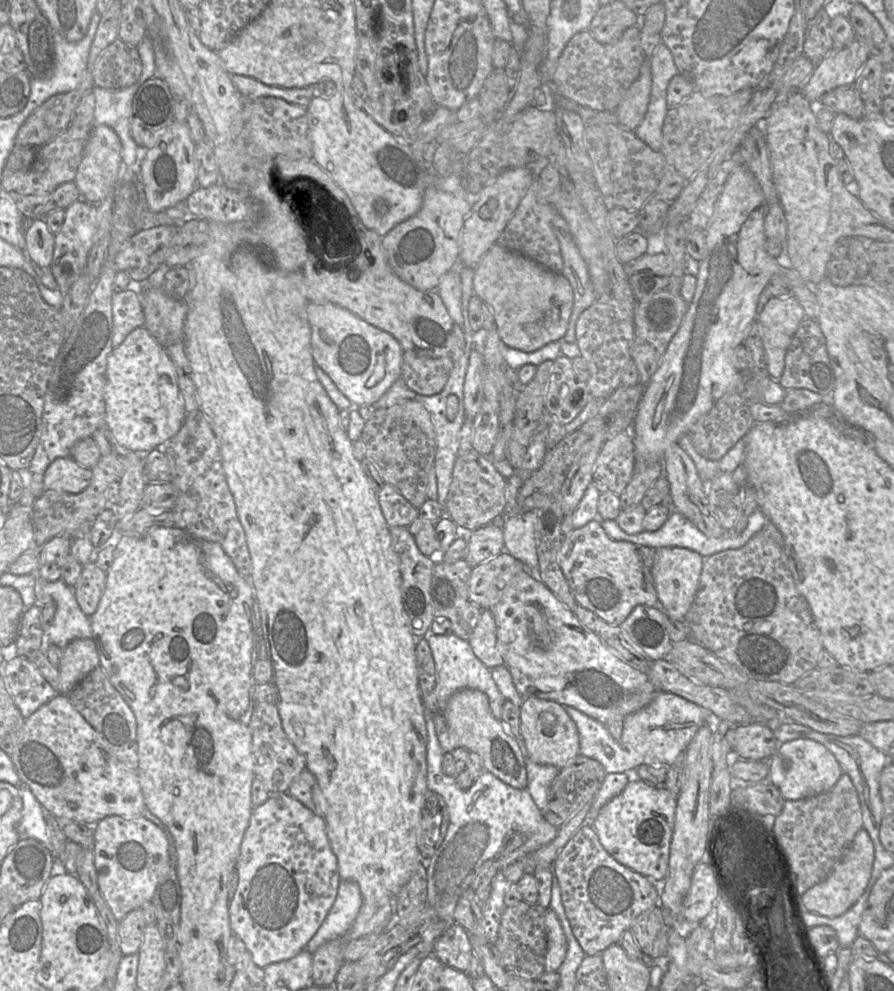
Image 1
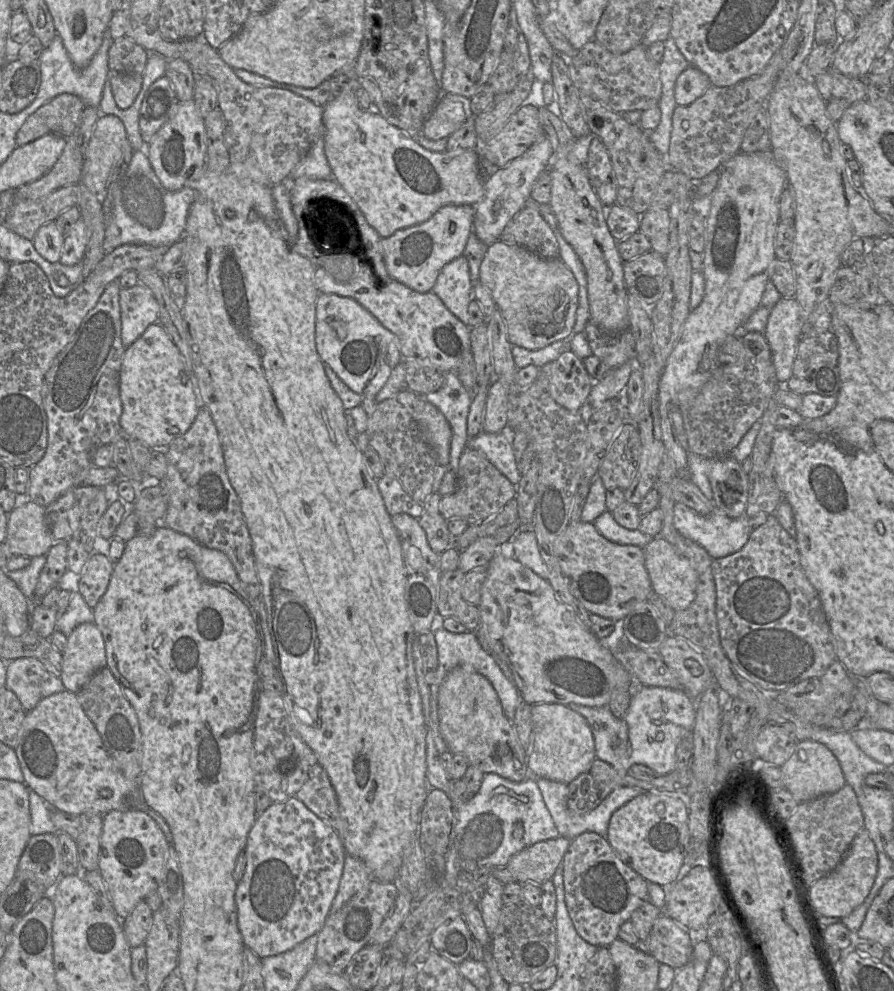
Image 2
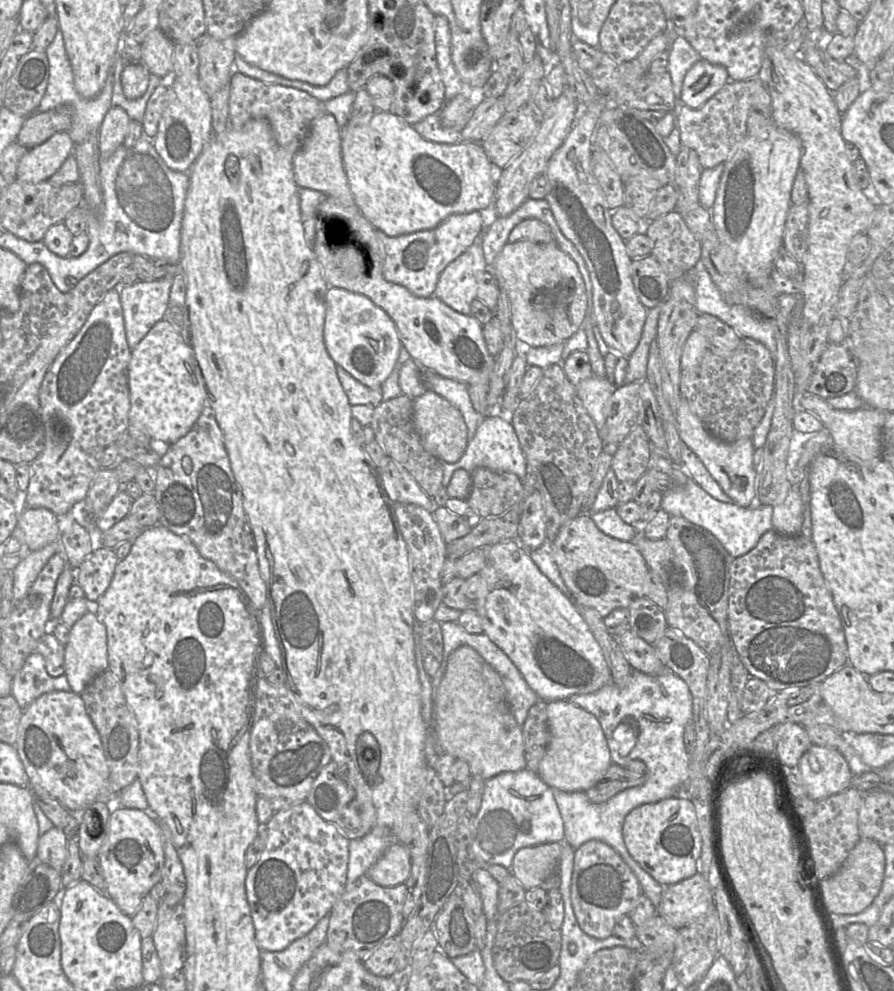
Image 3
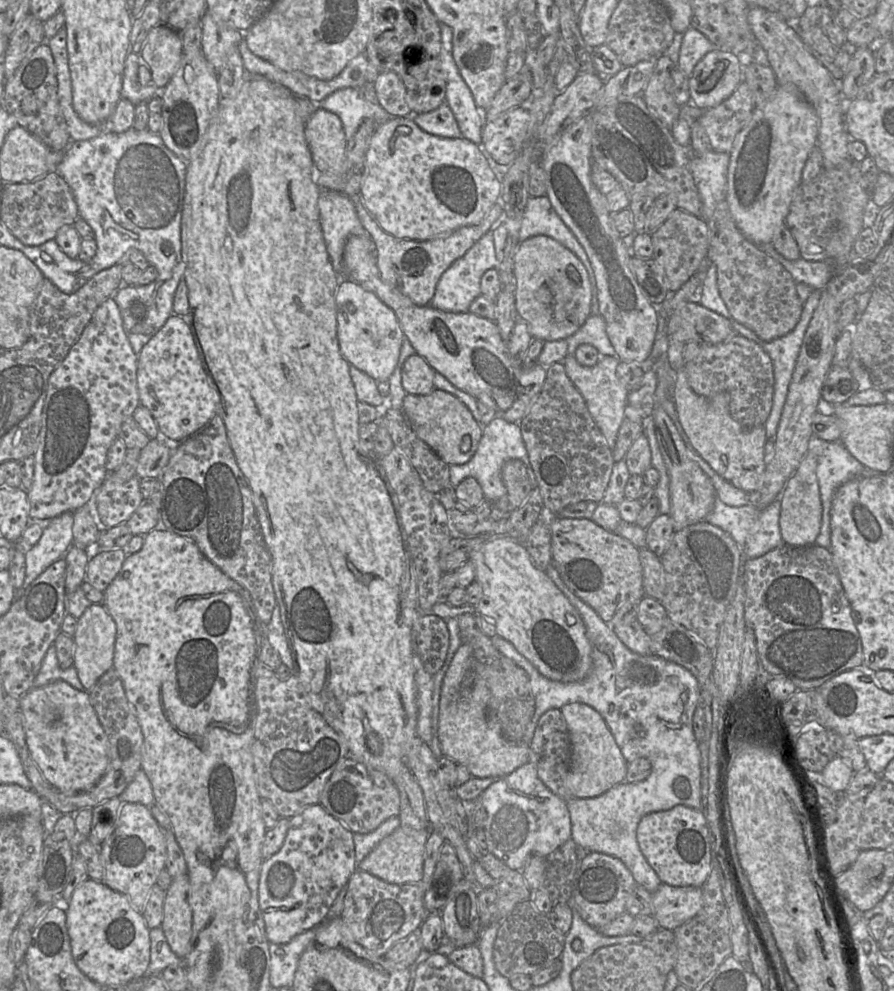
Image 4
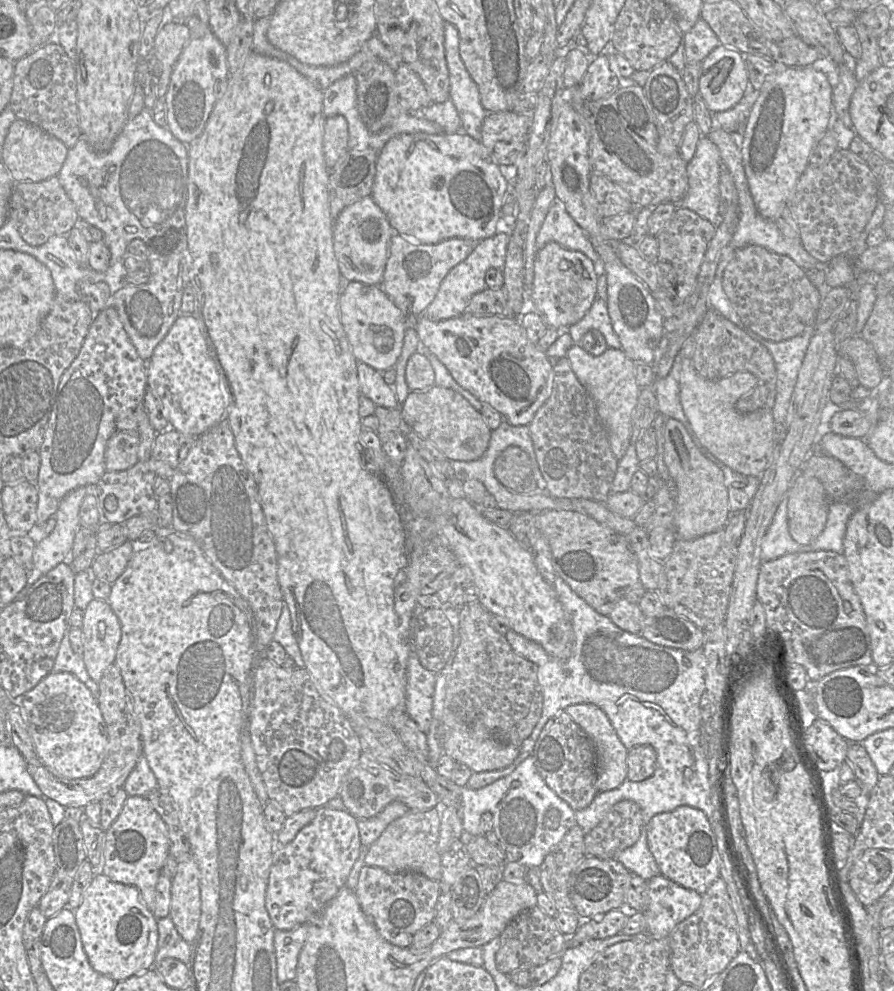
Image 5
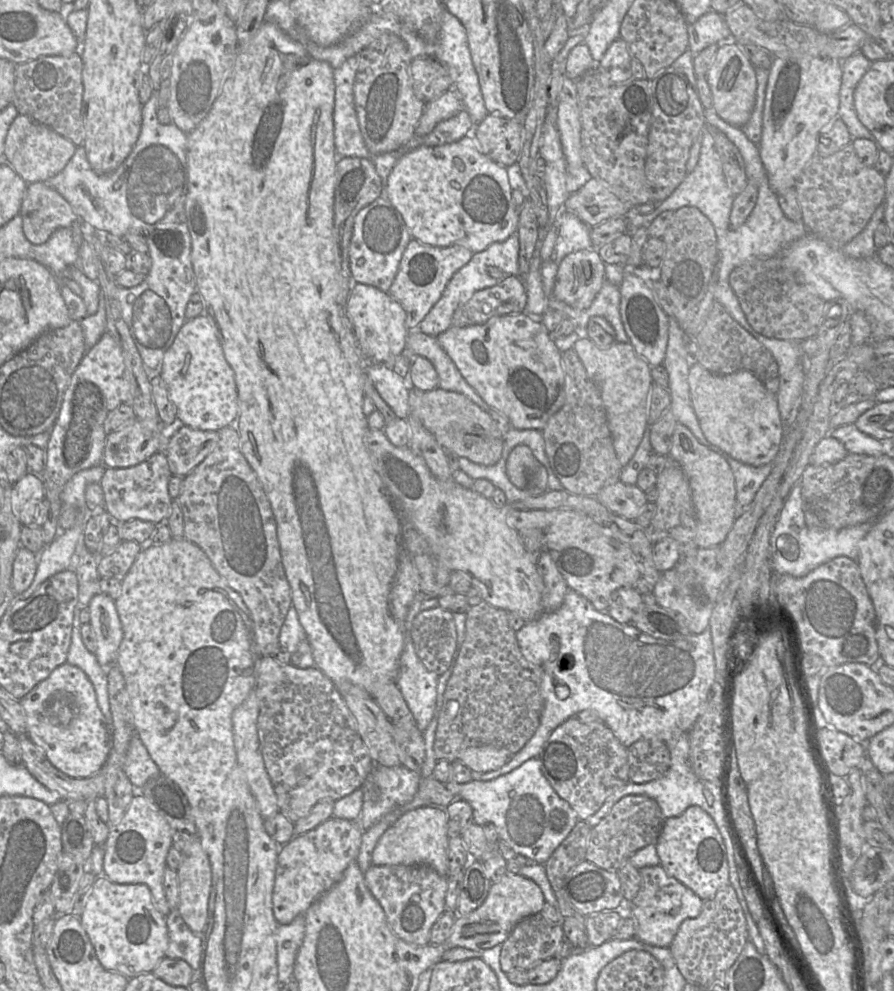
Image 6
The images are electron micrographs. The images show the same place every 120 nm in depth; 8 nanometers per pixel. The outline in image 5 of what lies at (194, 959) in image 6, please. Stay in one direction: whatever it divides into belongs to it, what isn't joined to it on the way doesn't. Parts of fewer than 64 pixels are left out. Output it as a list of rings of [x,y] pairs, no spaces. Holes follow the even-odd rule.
[[[169,916],[158,919],[158,947],[155,963],[174,958],[191,967],[192,945],[182,939]]]

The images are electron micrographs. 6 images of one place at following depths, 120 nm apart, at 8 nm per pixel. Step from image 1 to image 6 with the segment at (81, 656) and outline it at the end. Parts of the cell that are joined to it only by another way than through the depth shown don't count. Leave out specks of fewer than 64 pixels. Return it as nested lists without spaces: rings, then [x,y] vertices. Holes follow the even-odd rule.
[[[104,593],[92,597],[88,605],[95,637],[95,656],[102,667],[116,665],[116,657],[123,639],[122,624],[115,600]]]

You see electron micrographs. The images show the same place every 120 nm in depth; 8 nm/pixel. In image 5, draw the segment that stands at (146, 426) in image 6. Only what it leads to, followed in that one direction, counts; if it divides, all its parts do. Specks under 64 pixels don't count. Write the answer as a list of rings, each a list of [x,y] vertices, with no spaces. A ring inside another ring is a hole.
[[[116,431],[108,440],[105,450],[107,471],[123,471],[139,462],[137,431]]]

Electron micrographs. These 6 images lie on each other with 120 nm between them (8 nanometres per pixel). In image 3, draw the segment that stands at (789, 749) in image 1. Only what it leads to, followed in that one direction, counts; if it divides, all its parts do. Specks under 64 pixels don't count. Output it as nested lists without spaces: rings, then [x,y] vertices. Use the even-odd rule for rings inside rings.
[[[816,744],[802,755],[797,769],[807,796],[814,801],[845,791],[854,777],[838,750]]]

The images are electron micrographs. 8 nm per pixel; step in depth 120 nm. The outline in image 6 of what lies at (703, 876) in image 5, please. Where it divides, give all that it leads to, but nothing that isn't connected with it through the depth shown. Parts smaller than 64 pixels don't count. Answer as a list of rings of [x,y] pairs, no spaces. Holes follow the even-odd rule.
[[[690,806],[681,815],[665,819],[655,847],[665,872],[703,901],[712,899],[721,888],[730,885],[723,838],[714,820],[699,806]]]

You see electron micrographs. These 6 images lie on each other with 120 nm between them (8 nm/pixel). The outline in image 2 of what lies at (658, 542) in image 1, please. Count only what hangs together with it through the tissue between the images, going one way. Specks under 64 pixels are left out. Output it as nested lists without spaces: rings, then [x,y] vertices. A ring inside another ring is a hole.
[[[675,502],[673,524],[681,535],[701,545],[713,559],[718,559],[742,549],[751,533],[764,524],[769,515],[773,513],[759,512],[754,517],[742,515],[739,518],[730,518],[718,508],[714,508],[708,515],[701,515],[688,506]],[[607,510],[595,519],[594,525],[606,539],[621,545],[635,545],[643,548],[653,539],[639,529],[629,530],[620,526],[612,512]]]

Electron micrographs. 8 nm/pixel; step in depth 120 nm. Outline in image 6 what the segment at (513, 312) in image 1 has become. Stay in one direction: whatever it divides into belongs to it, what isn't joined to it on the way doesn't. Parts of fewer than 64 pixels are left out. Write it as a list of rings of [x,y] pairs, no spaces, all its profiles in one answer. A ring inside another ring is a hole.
[[[594,248],[566,255],[558,266],[554,297],[577,310],[588,308],[602,288],[605,266]]]

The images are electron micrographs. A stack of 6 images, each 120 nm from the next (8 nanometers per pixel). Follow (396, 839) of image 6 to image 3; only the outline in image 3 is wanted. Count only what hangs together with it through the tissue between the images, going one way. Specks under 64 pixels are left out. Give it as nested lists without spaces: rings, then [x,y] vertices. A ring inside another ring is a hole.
[[[394,841],[382,857],[368,870],[367,876],[383,887],[403,884],[411,872],[411,857],[408,850]]]

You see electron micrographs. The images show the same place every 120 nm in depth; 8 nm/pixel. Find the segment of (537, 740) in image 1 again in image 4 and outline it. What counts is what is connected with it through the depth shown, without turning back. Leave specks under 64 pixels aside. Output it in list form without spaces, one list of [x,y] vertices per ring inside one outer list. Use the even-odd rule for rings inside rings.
[[[577,702],[565,704],[560,711],[567,724],[571,745],[570,794],[574,798],[596,797],[624,782],[627,761],[600,713],[589,705]]]

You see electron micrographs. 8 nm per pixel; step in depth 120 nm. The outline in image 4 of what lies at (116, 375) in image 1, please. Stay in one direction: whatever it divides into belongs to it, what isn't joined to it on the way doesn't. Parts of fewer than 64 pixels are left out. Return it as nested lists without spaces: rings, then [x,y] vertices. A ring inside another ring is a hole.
[[[171,315],[137,356],[139,405],[149,409],[159,431],[169,439],[184,441],[204,428],[218,413],[219,392],[199,352],[189,323]]]

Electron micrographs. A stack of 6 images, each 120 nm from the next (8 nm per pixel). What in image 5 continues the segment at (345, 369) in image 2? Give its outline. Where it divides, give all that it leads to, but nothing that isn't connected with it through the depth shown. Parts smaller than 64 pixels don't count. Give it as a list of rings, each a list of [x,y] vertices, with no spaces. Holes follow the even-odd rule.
[[[349,281],[340,295],[339,313],[352,353],[358,362],[380,372],[396,365],[402,351],[407,323],[382,287]]]

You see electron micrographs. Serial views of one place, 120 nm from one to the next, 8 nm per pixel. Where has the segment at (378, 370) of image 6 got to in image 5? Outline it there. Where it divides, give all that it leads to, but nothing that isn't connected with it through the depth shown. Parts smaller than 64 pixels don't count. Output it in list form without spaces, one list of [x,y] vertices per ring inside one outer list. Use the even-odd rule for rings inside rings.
[[[363,362],[357,363],[360,395],[369,398],[376,406],[388,409],[399,407],[395,391],[383,380],[383,372],[377,371]]]

